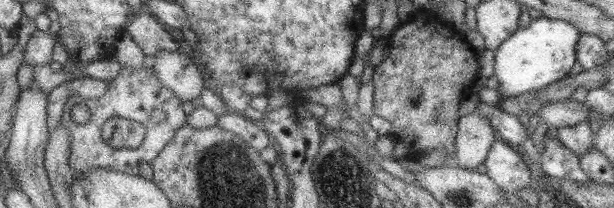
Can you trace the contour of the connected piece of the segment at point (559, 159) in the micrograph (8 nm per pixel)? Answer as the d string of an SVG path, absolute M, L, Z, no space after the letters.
M547 132L543 135L544 147L538 162L546 176L553 176L557 180L567 180L575 184L589 182L589 177L581 170L578 156L565 148L559 142L552 140Z

